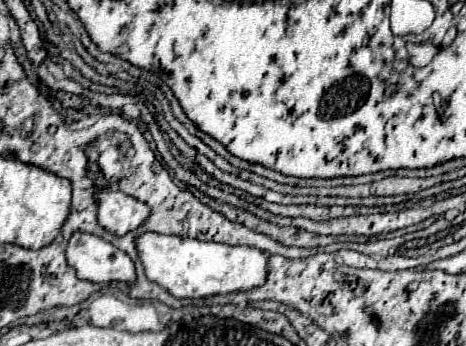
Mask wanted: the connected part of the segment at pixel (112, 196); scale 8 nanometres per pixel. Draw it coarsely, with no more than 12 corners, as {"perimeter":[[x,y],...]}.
{"perimeter":[[122,190],[96,194],[98,222],[124,236],[150,216],[150,208]]}

